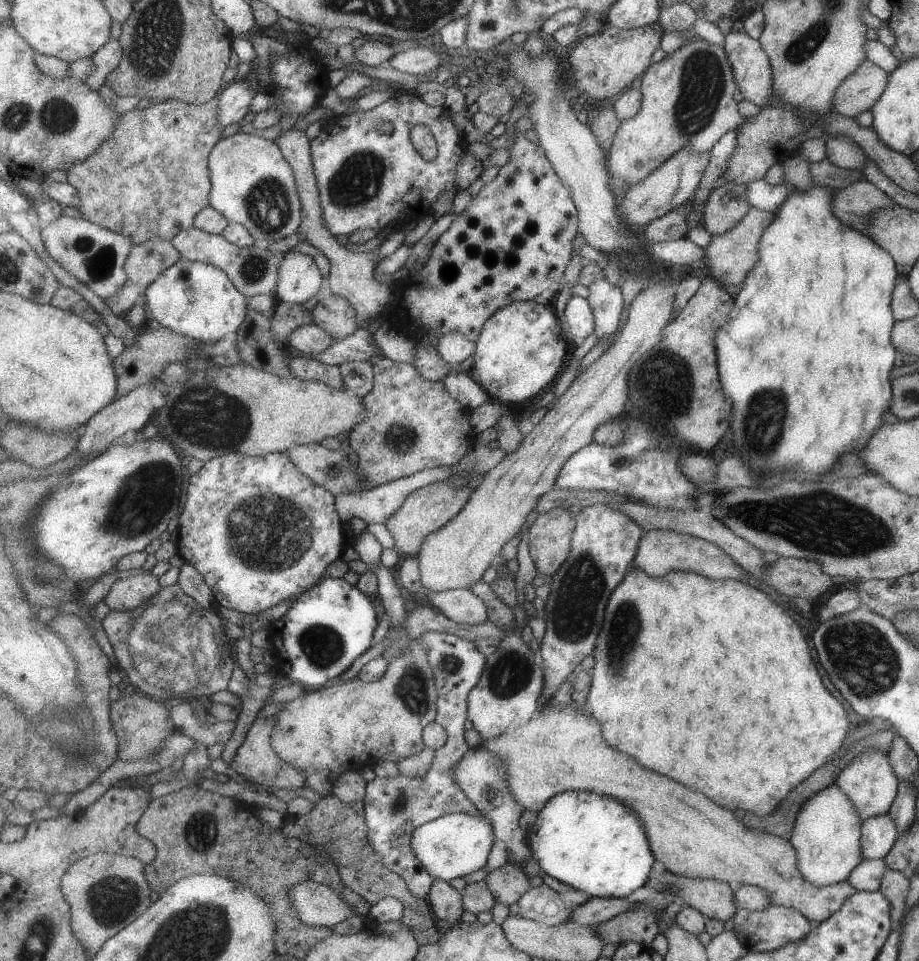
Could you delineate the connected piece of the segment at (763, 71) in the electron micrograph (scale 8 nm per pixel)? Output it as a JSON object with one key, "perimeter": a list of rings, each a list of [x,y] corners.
{"perimeter":[[[730,31],[725,37],[723,49],[728,54],[728,60],[732,64],[734,77],[737,80],[737,90],[741,92],[744,99],[751,103],[763,106],[771,106],[771,64],[761,48],[758,40],[753,40],[745,32]]]}

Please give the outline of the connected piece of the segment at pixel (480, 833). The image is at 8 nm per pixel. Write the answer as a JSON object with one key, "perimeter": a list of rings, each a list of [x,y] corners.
{"perimeter":[[[449,813],[419,826],[413,833],[412,849],[435,880],[443,879],[449,882],[453,878],[481,870],[489,862],[491,848],[498,838],[493,824],[486,816]]]}

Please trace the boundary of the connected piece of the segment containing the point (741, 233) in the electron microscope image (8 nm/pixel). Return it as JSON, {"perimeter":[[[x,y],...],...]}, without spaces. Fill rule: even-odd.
{"perimeter":[[[751,206],[741,220],[731,227],[731,230],[727,230],[719,236],[711,236],[712,239],[705,248],[709,275],[725,286],[743,283],[745,275],[759,262],[761,236],[775,219],[775,213]]]}

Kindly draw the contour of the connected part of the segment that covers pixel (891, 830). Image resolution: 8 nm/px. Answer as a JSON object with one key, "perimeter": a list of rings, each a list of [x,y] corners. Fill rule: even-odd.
{"perimeter":[[[889,814],[876,815],[863,821],[860,845],[863,846],[863,858],[883,859],[893,842],[898,838],[895,824]]]}

